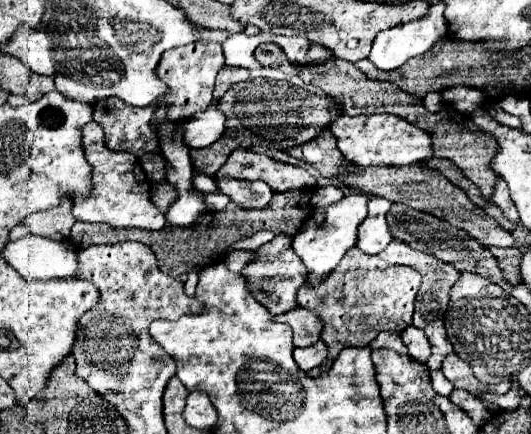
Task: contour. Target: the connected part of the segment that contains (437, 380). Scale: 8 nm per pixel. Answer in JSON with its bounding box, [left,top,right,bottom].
[430,370,453,396]

